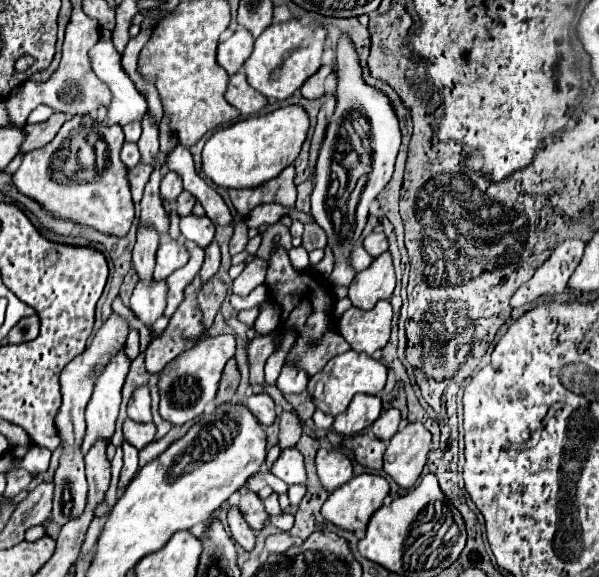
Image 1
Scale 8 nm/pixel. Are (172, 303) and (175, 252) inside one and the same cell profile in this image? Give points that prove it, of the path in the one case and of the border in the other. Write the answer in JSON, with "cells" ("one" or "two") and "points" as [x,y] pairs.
{"cells":"two","points":[[166,280],[175,270],[186,266],[189,261],[190,254],[184,241]]}

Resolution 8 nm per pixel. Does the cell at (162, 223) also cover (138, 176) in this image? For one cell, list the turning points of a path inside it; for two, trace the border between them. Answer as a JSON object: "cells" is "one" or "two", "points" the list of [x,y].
{"cells":"two","points":[[140,204],[140,201],[143,197],[145,184],[147,184],[147,182],[149,181],[149,178],[151,177],[151,172],[153,172],[153,165]]}

